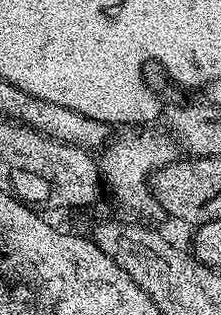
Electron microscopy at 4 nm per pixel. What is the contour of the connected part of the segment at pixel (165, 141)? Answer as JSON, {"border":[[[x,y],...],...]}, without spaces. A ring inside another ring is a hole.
{"border":[[[129,129],[117,136],[100,152],[98,165],[102,182],[111,189],[118,203],[126,211],[143,217],[159,217],[160,209],[149,187],[149,178],[154,173],[176,160],[177,145],[174,138],[163,132],[148,129]]]}

